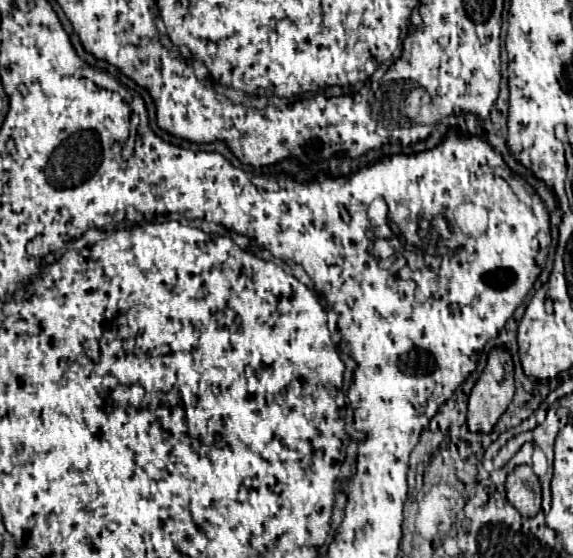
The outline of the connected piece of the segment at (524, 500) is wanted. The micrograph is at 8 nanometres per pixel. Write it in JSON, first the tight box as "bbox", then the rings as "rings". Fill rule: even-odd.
{"bbox":[507,466,541,516],"rings":[[[517,466],[507,476],[507,500],[523,516],[535,516],[541,510],[541,486],[531,466]],[[531,484],[531,488],[527,488]]]}

